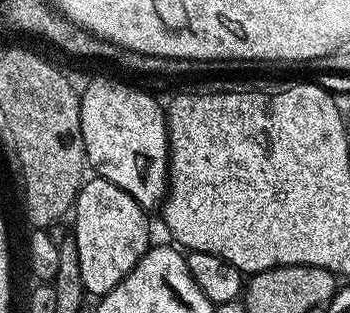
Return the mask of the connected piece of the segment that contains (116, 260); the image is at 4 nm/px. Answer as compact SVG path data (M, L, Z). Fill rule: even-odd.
M91 176L79 188L75 197L73 218L75 214L74 233L77 235L77 251L81 268L81 282L86 293L102 296L117 288L129 272L145 256L152 245L151 226L147 223L148 211L129 192L117 188L109 180Z

